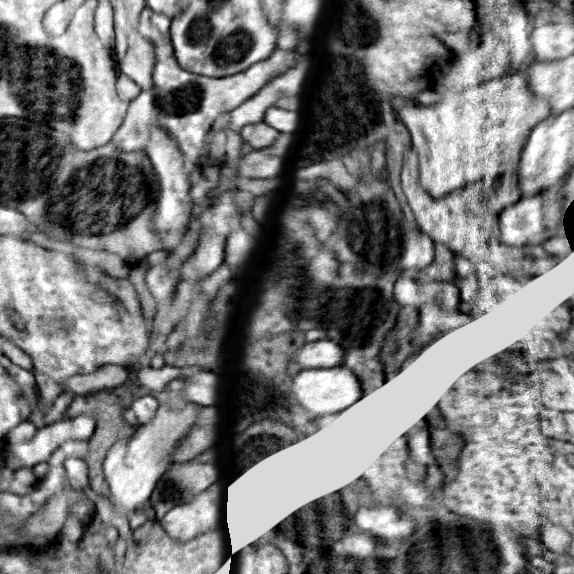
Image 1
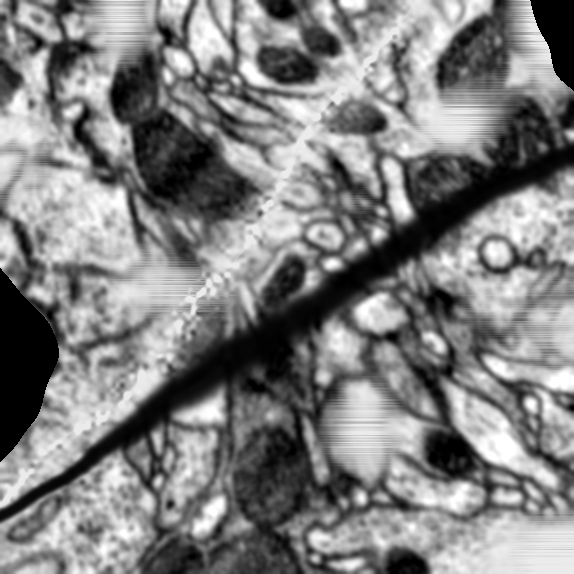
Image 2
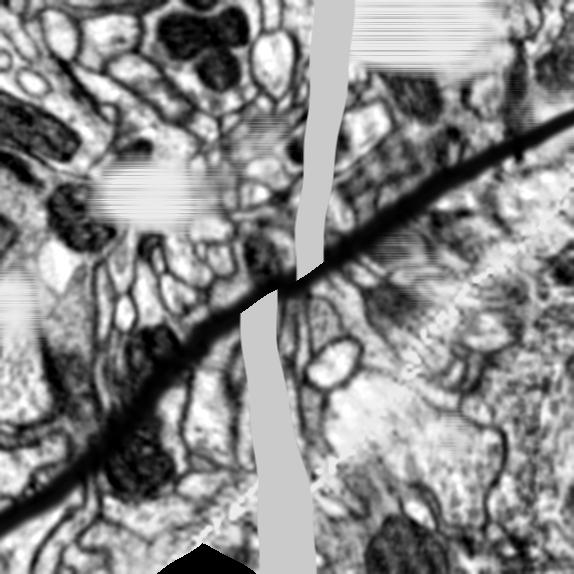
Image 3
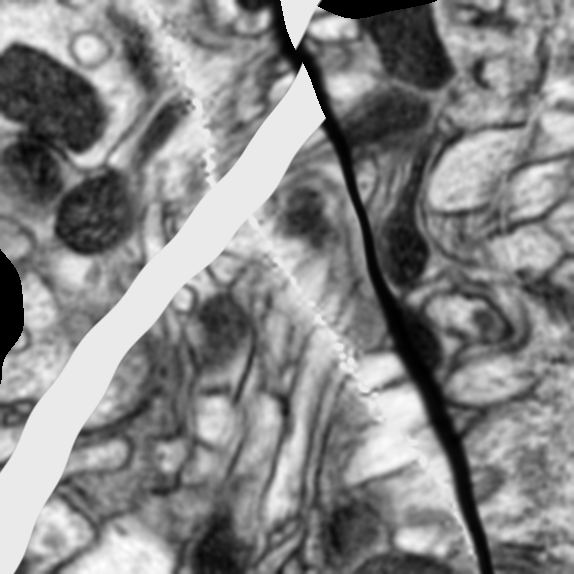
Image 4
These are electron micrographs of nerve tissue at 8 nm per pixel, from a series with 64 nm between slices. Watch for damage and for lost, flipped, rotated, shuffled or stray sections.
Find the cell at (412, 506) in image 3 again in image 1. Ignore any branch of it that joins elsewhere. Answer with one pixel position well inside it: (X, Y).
(387, 522)

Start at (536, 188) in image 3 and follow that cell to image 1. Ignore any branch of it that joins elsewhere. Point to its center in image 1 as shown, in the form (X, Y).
(556, 147)

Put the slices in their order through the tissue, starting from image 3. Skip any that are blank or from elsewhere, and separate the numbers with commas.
3, 4, 2, 1

